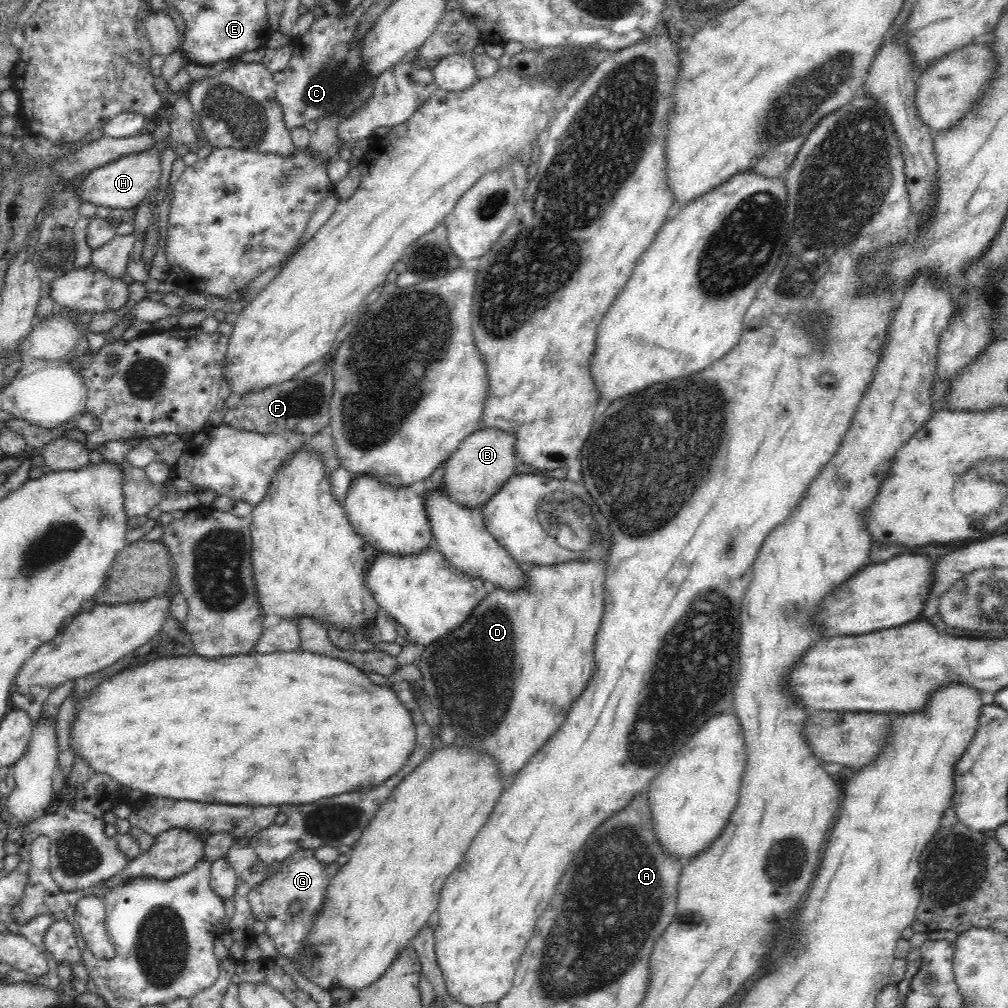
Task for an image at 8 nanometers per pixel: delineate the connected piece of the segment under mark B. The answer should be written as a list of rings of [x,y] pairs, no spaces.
[[[483,425],[461,440],[459,447],[448,456],[443,476],[443,486],[450,493],[450,497],[468,507],[480,508],[515,473],[518,463],[516,442],[518,437],[514,433]]]

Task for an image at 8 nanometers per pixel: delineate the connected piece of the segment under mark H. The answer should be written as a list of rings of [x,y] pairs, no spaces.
[[[164,121],[154,128],[153,141],[146,148],[146,152],[134,152],[128,156],[120,156],[120,159],[114,160],[114,162],[92,169],[88,178],[82,183],[81,198],[93,202],[97,206],[108,206],[113,209],[123,208],[129,211],[133,211],[138,204],[145,204],[146,197],[152,197],[154,194],[162,174],[161,156],[167,147],[169,125]]]

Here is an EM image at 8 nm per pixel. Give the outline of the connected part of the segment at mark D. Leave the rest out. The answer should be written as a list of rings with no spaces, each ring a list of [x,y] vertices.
[[[604,558],[601,559],[572,559],[567,560],[558,564],[549,564],[549,565],[522,565],[523,575],[525,576],[525,583],[517,589],[504,589],[498,587],[498,585],[489,586],[487,595],[484,595],[472,608],[472,612],[469,612],[468,620],[464,620],[464,624],[456,625],[448,634],[442,635],[440,638],[433,640],[430,644],[427,644],[423,647],[423,652],[419,656],[420,660],[415,663],[415,666],[418,668],[421,674],[420,685],[423,687],[423,691],[432,698],[434,704],[440,708],[438,716],[440,716],[440,721],[442,724],[450,726],[454,732],[455,736],[462,738],[464,743],[468,742],[470,746],[478,746],[482,751],[486,751],[498,759],[498,767],[500,767],[500,775],[508,776],[508,774],[516,774],[522,768],[526,761],[535,754],[535,752],[541,747],[541,744],[544,744],[544,741],[553,733],[556,732],[556,729],[564,722],[566,713],[570,708],[570,703],[584,690],[585,684],[588,682],[589,676],[592,674],[592,669],[594,668],[594,639],[596,633],[598,632],[599,626],[602,622],[603,612],[604,612],[604,583],[605,583],[605,570],[606,563]]]

